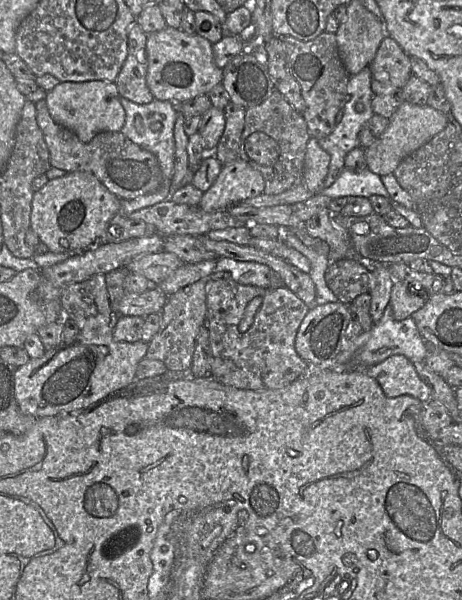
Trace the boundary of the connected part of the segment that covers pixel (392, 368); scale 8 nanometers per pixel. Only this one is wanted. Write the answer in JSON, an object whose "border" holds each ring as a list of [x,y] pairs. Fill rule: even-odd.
{"border":[[[392,355],[379,364],[358,368],[376,379],[389,398],[410,395],[423,403],[432,399],[431,389],[419,377],[414,364],[403,355]]]}

